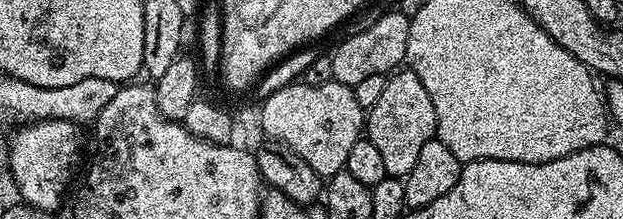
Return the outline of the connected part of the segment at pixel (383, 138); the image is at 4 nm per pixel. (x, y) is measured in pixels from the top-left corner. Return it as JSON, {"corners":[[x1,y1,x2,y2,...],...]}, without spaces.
{"corners":[[408,68,391,73,384,84,384,92,381,94,380,100,376,100,376,104,364,118,365,137,370,138,372,144,376,144,381,158,384,159,387,175,392,178,405,179,406,174,412,172,416,159,420,156,420,151,424,149,424,144,428,144,428,140,435,138,437,132,436,108,432,108,432,100,428,97,428,88,424,88,424,84,420,84,420,76,416,76]]}

